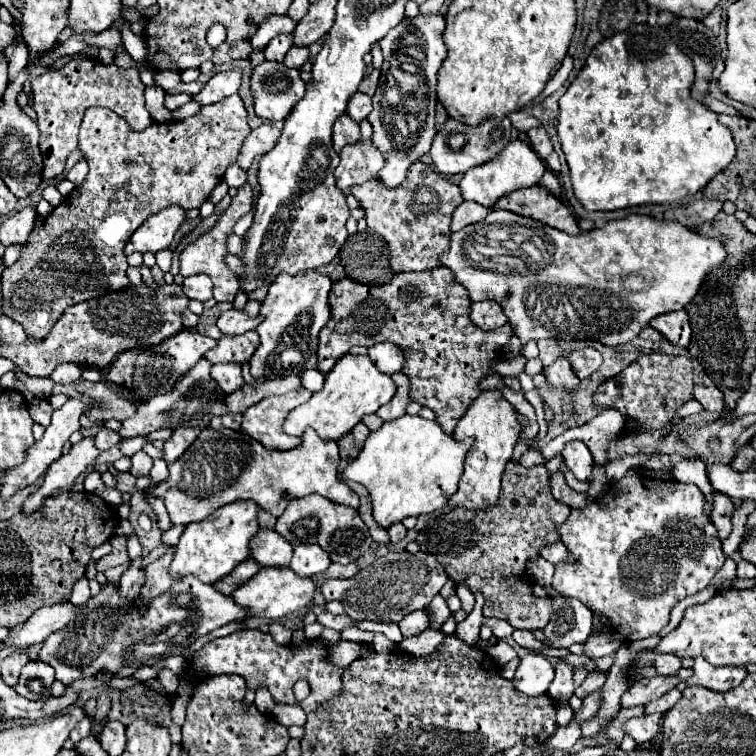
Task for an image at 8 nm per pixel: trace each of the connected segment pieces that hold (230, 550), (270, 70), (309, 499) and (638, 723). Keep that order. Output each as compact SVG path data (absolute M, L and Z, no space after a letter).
M237 500L235 504L227 504L219 508L219 512L213 512L207 520L189 524L175 548L175 556L169 566L171 576L175 580L195 576L207 584L215 584L217 580L225 578L237 564L249 558L249 540L257 530L257 504L253 500Z
M263 62L251 76L251 94L255 98L255 114L271 122L285 120L295 100L303 98L303 80L299 70L279 62Z
M309 494L303 498L289 498L287 510L277 518L275 528L293 546L303 544L303 542L319 544L329 554L329 558L339 564L349 564L349 562L357 560L373 544L369 528L365 526L365 522L361 520L361 516L355 508L345 506L345 504L335 504L319 494Z
M643 714L627 720L623 730L631 734L637 740L637 744L643 744L647 740L653 740L659 734L661 720L663 720L663 714Z

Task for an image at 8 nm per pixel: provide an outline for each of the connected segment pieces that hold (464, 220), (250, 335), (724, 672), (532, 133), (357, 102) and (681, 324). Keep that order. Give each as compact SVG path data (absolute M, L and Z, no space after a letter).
M463 202L455 208L453 212L453 222L451 222L451 230L461 230L465 228L467 224L473 224L473 222L479 222L483 220L485 216L489 214L487 208L483 208L481 204L475 204L475 202Z
M255 330L245 332L241 336L221 336L217 340L217 346L207 352L207 360L211 360L213 364L219 362L249 362L251 356L255 354L259 346L259 334Z
M695 658L693 676L687 680L687 686L699 684L715 692L727 692L741 684L747 676L745 666L711 666L705 658Z
M543 126L529 130L529 132L527 132L527 136L529 136L529 140L531 140L533 150L535 150L541 158L547 158L547 156L553 152L553 144L551 144L549 134L545 132L545 128L543 128Z
M355 92L347 104L347 114L353 120L361 122L363 118L369 116L369 112L371 112L371 96L367 96L363 92Z
M685 310L655 316L649 322L649 326L659 330L675 346L687 346L691 340L691 326L689 326L689 316Z

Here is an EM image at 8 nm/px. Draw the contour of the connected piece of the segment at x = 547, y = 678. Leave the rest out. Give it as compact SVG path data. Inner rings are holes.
M527 654L517 666L513 684L525 696L541 696L547 694L547 688L553 682L553 674L555 670L547 658Z

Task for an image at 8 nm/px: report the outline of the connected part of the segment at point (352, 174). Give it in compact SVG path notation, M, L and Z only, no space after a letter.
M359 140L355 144L347 144L341 152L341 162L335 170L335 178L339 188L349 194L349 188L355 184L363 184L379 174L385 160L383 154L377 150L373 140Z

